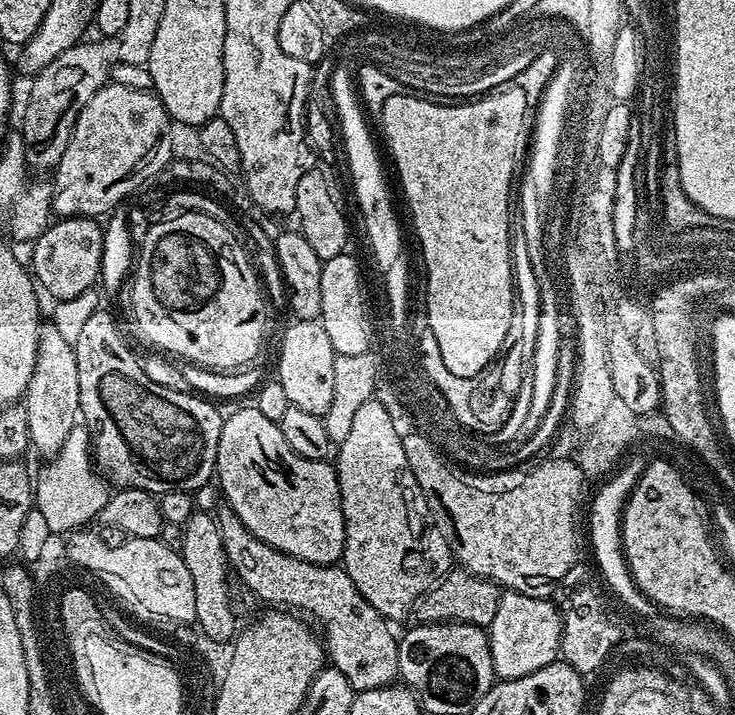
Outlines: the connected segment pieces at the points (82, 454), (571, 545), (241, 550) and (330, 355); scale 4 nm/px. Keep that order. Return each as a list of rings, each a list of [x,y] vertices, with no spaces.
[[[76,426],[49,464],[52,465],[42,469],[40,477],[35,477],[34,508],[46,518],[46,526],[53,534],[71,534],[87,525],[87,520],[95,521],[110,495],[105,477],[94,467],[87,427]]]
[[[408,440],[406,462],[410,462],[410,470],[414,470],[414,478],[418,478],[418,486],[422,490],[436,490],[446,506],[456,518],[456,527],[452,530],[454,543],[454,556],[461,569],[474,573],[476,576],[484,576],[499,584],[501,589],[510,592],[521,592],[531,596],[541,595],[543,586],[547,580],[559,582],[578,563],[576,556],[580,552],[580,540],[576,537],[576,507],[580,504],[580,495],[584,492],[584,472],[572,458],[554,458],[552,476],[527,476],[528,482],[522,486],[522,494],[506,494],[504,496],[482,496],[472,492],[464,492],[460,496],[460,484],[454,484],[453,474],[450,469],[453,465],[444,468],[441,460],[436,460],[436,452],[424,444],[424,440]]]
[[[227,506],[215,509],[214,515],[220,527],[224,553],[235,577],[237,574],[264,606],[291,610],[303,614],[309,621],[317,620],[324,627],[322,643],[327,659],[346,674],[353,690],[365,692],[385,688],[399,677],[398,636],[392,633],[393,625],[362,598],[358,586],[354,586],[350,574],[346,574],[342,566],[306,562],[254,538],[254,534],[242,526],[242,518]]]
[[[296,320],[284,332],[284,341],[280,344],[280,373],[278,379],[282,390],[286,390],[286,398],[291,407],[307,410],[321,418],[330,410],[330,402],[334,399],[334,358],[336,351],[330,346],[330,338],[326,338],[323,324],[314,320]]]

